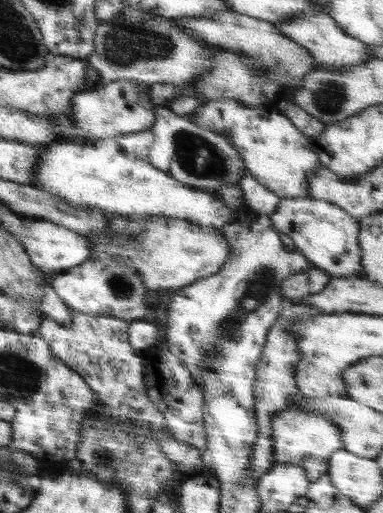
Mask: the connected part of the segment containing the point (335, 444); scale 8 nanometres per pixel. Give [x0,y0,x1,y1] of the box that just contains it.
[269,409,344,482]

